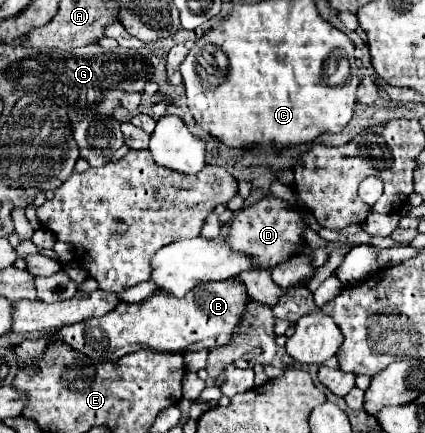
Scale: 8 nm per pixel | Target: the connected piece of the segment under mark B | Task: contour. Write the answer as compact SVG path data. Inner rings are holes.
M231 278L215 284L201 284L183 298L171 296L169 292L155 292L137 304L121 302L113 312L107 312L107 316L83 320L83 324L63 326L55 336L97 362L115 362L141 348L159 352L211 350L229 342L247 302L249 298L243 284Z

